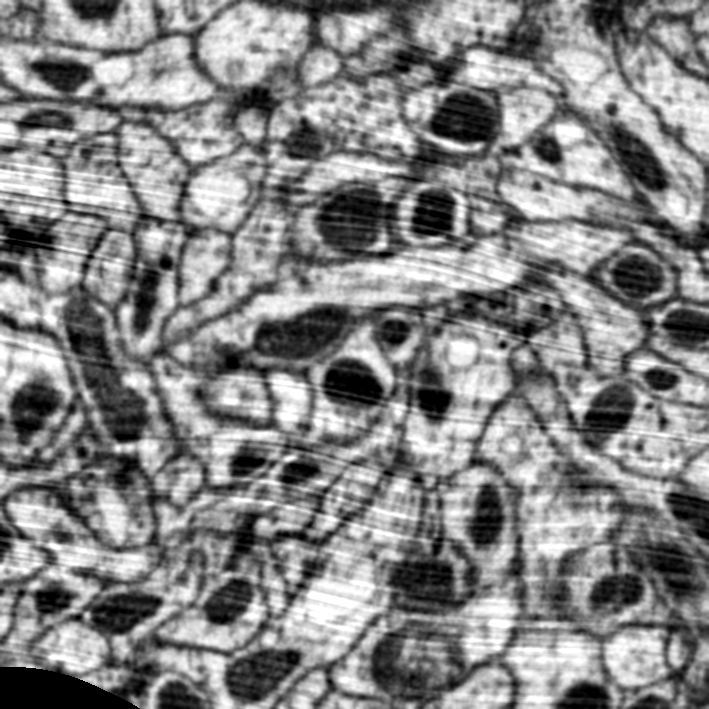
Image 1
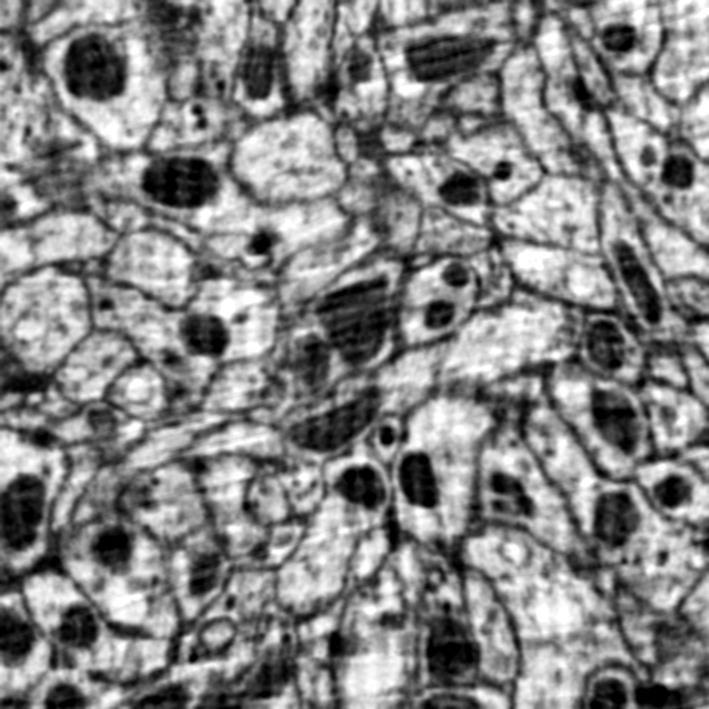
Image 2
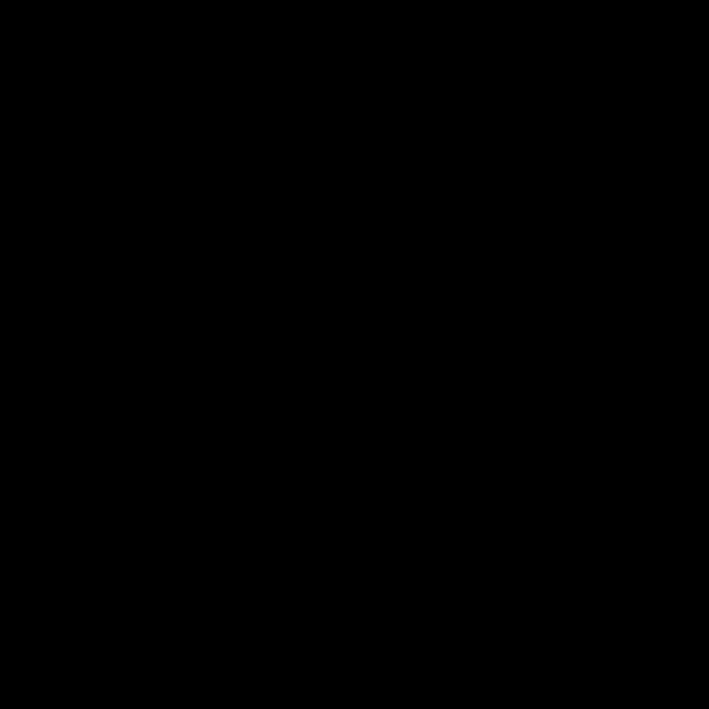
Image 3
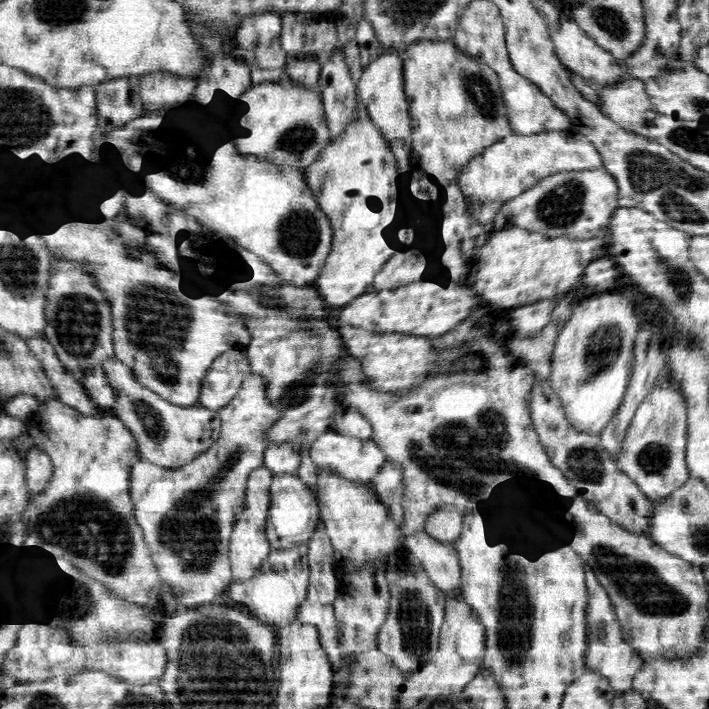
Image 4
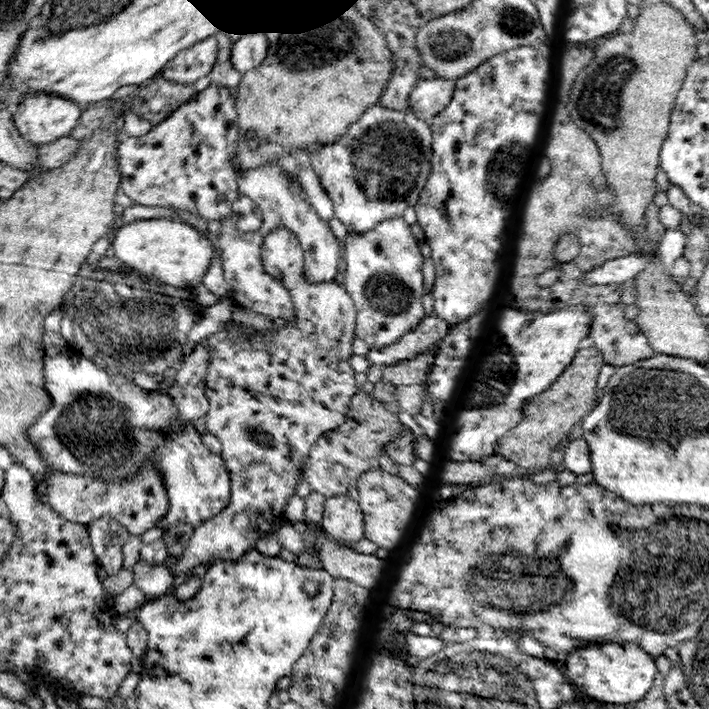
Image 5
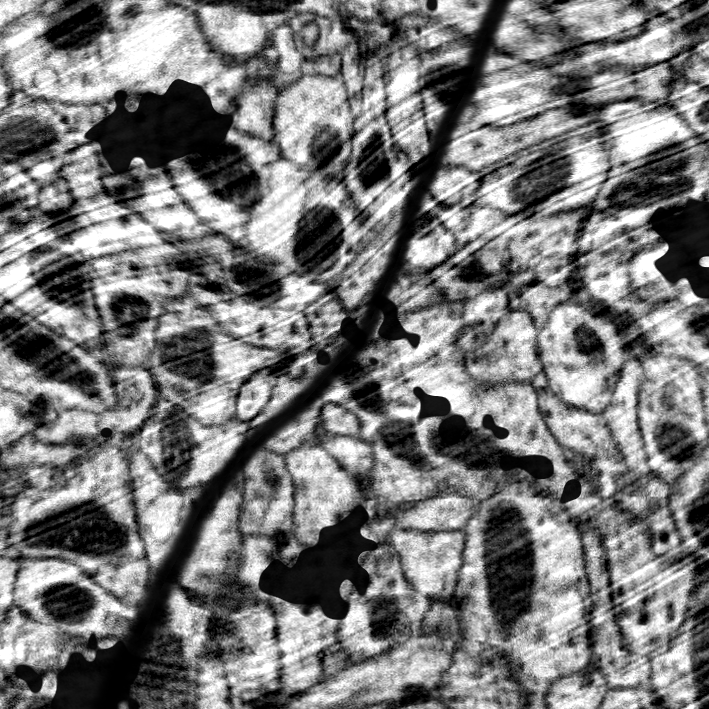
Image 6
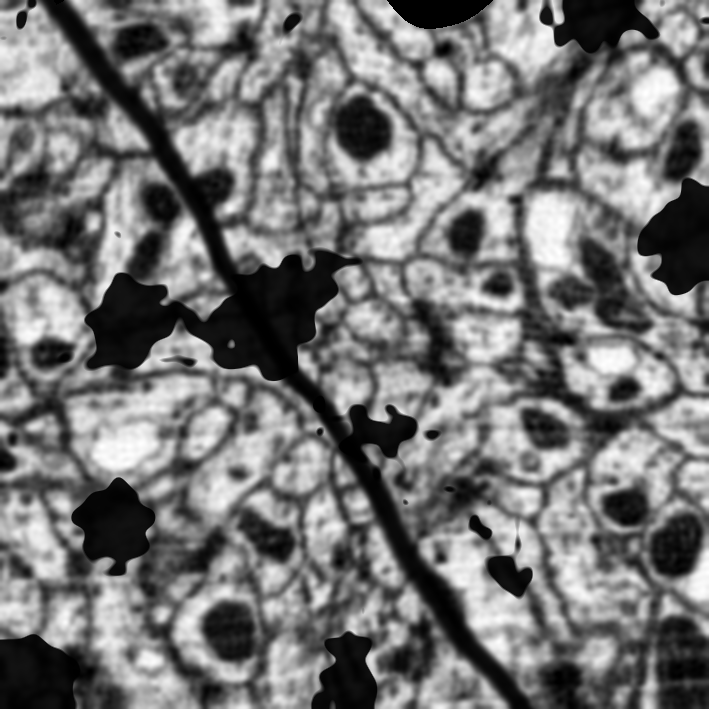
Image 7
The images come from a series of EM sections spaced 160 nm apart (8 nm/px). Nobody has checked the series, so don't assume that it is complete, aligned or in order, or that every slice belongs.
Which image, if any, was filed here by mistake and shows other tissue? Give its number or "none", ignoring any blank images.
5

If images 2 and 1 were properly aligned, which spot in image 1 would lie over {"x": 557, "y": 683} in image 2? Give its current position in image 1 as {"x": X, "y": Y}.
{"x": 559, "y": 568}

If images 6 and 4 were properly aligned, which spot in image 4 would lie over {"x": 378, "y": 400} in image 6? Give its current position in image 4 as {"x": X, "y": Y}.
{"x": 394, "y": 403}

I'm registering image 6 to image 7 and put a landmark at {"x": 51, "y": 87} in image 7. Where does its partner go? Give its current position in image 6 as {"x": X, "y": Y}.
{"x": 111, "y": 77}

